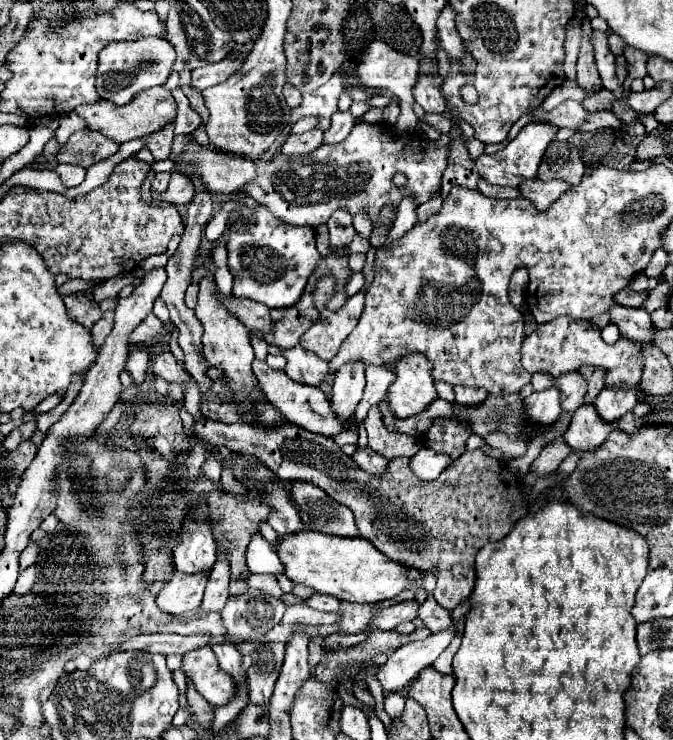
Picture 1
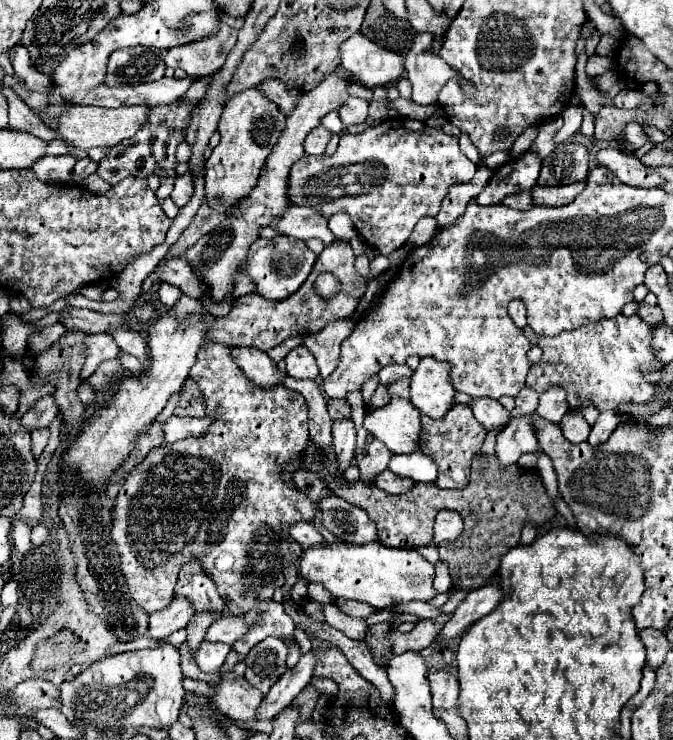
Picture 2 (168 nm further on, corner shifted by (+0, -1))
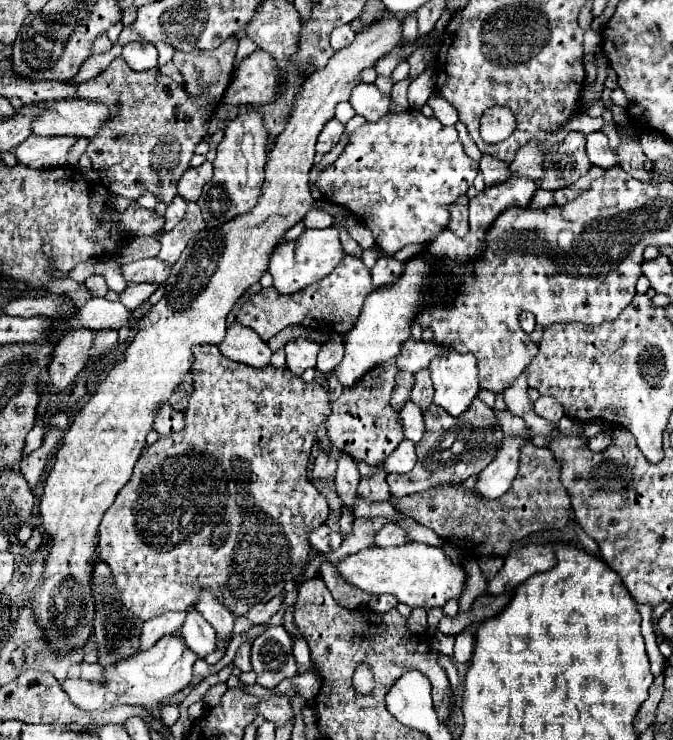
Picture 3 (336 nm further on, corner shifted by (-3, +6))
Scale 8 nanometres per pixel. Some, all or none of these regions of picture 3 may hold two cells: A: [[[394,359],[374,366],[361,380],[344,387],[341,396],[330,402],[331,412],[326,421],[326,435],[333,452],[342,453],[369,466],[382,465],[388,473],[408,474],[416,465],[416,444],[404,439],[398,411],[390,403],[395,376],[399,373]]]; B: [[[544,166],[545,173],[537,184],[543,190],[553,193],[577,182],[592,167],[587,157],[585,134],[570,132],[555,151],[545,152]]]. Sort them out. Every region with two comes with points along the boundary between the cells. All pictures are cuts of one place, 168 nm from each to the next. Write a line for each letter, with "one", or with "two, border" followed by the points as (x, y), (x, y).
A: two, border (404, 439), (386, 456), (382, 465)
B: one

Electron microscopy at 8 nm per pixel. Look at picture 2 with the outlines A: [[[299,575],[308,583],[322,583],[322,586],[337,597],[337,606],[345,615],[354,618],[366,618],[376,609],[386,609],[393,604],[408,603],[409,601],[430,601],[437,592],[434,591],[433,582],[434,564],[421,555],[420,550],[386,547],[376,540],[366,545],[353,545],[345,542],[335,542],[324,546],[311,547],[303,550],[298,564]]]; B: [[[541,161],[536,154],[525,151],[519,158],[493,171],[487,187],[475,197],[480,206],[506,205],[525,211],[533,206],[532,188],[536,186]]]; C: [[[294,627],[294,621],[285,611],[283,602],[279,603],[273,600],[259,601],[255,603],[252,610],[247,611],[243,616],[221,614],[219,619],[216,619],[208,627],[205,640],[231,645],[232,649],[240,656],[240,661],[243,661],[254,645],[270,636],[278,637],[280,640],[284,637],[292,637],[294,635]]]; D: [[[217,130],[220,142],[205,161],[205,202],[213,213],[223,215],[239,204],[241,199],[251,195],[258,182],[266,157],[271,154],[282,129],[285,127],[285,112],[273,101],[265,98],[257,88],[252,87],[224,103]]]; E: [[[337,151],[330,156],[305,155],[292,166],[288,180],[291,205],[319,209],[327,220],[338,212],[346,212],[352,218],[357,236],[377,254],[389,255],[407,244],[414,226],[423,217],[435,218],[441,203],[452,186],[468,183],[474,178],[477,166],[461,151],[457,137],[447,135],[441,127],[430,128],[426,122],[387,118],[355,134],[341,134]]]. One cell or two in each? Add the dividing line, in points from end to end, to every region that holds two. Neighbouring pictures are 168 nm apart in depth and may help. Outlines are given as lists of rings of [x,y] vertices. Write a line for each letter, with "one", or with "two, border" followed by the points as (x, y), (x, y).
A: two, border (337, 598), (365, 602), (375, 609)
B: two, border (530, 191), (522, 190), (510, 194), (502, 201), (503, 203)
C: two, border (243, 615), (250, 625), (250, 629), (231, 645)
D: one
E: one

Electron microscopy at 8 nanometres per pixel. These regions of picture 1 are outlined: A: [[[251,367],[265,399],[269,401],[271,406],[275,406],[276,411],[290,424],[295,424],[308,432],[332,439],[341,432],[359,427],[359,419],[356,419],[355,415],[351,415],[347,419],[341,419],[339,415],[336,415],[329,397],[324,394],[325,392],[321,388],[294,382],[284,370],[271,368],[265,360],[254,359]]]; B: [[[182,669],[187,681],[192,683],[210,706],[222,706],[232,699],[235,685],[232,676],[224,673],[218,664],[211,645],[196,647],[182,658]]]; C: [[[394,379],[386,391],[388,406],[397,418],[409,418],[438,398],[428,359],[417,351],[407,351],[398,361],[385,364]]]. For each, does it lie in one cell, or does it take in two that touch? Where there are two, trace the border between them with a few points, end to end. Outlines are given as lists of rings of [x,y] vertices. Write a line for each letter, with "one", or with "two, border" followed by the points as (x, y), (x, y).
A: one
B: one
C: one

